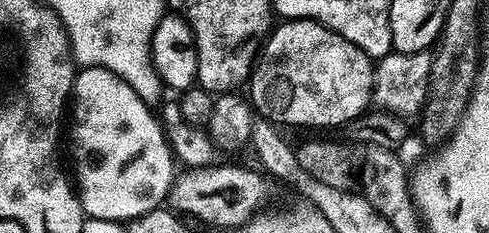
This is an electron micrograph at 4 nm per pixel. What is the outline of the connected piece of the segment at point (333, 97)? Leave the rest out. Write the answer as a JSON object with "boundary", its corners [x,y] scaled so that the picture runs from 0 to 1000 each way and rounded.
{"boundary":[[[585,82],[544,163],[511,318],[507,429],[534,498],[571,541],[628,536],[667,554],[673,536],[703,545],[759,464],[765,408],[767,266],[728,185],[703,167],[652,90]]]}

